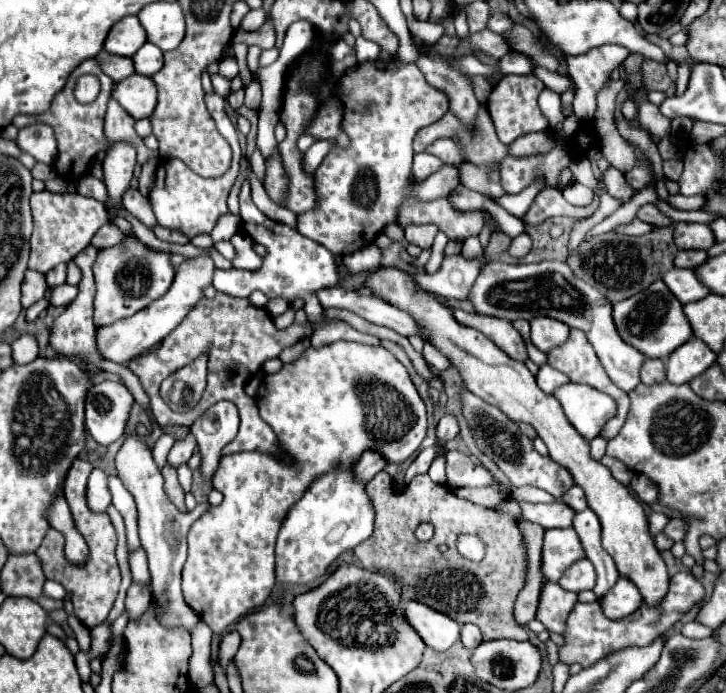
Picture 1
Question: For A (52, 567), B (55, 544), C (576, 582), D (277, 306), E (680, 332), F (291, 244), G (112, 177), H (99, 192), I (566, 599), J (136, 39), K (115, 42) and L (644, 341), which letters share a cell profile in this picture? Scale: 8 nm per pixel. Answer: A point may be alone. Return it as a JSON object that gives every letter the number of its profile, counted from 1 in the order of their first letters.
{"A":1,"B":1,"C":2,"D":3,"E":4,"F":5,"G":6,"H":7,"I":8,"J":9,"K":9,"L":4}

